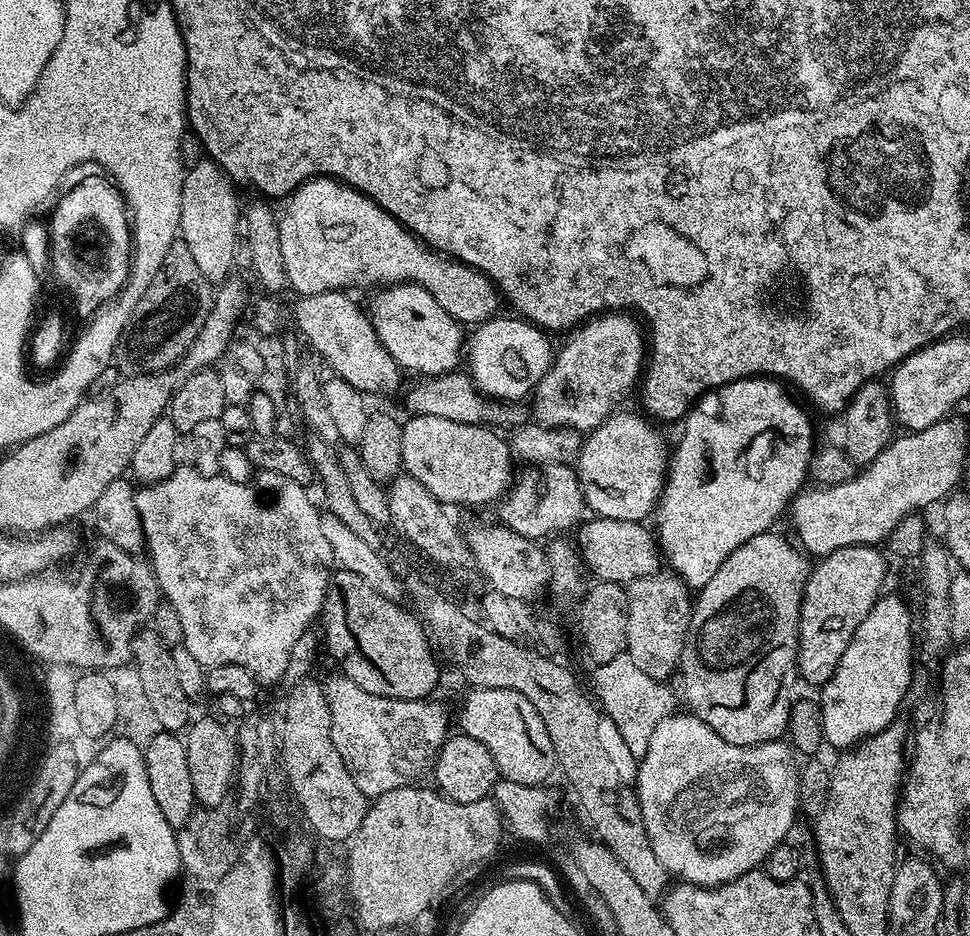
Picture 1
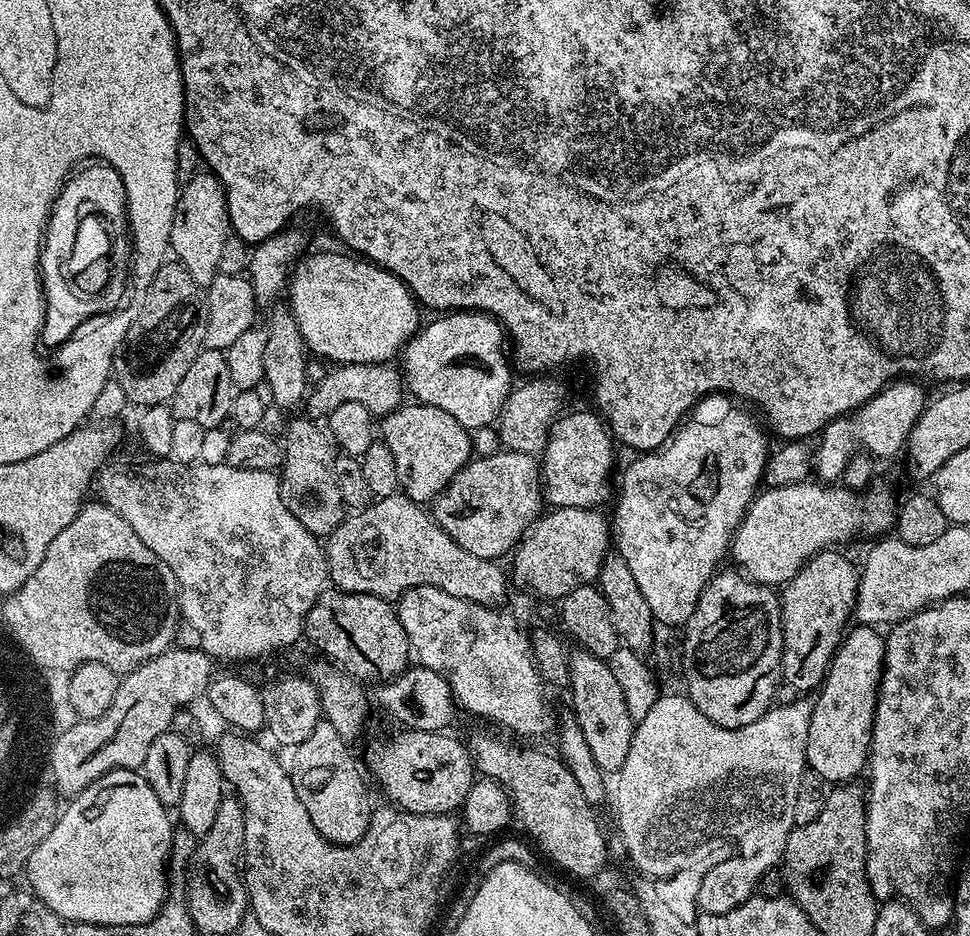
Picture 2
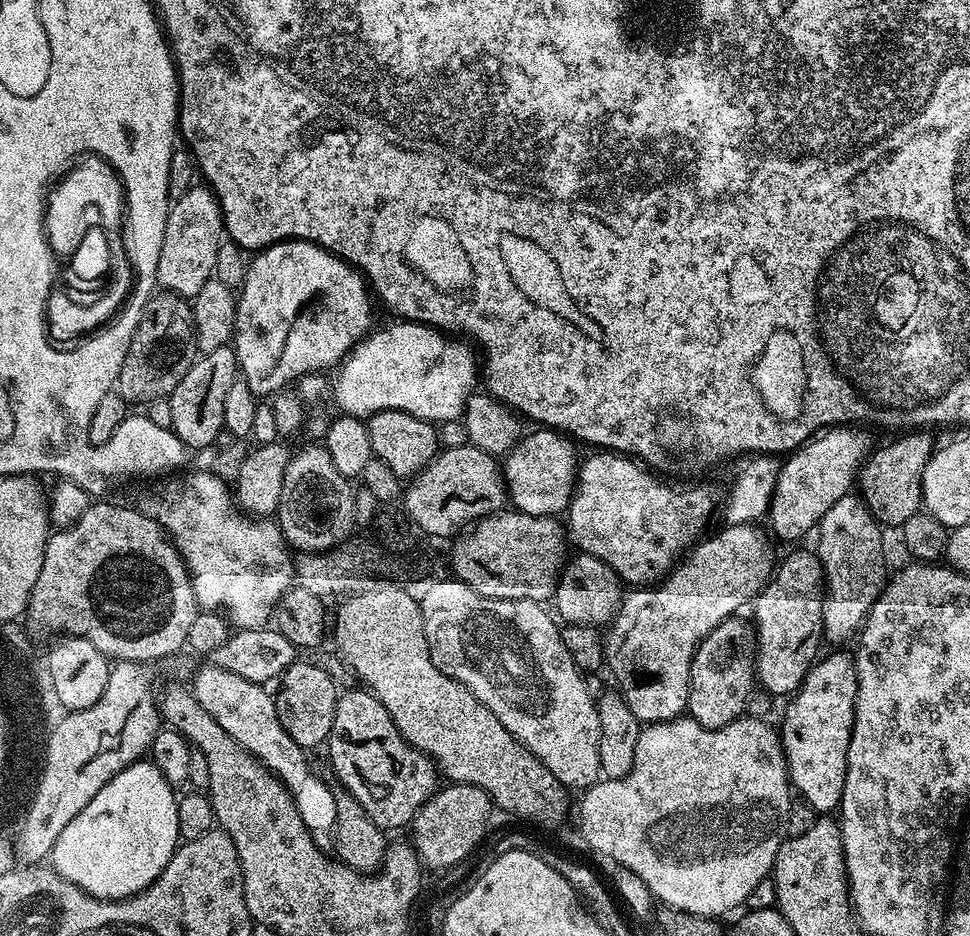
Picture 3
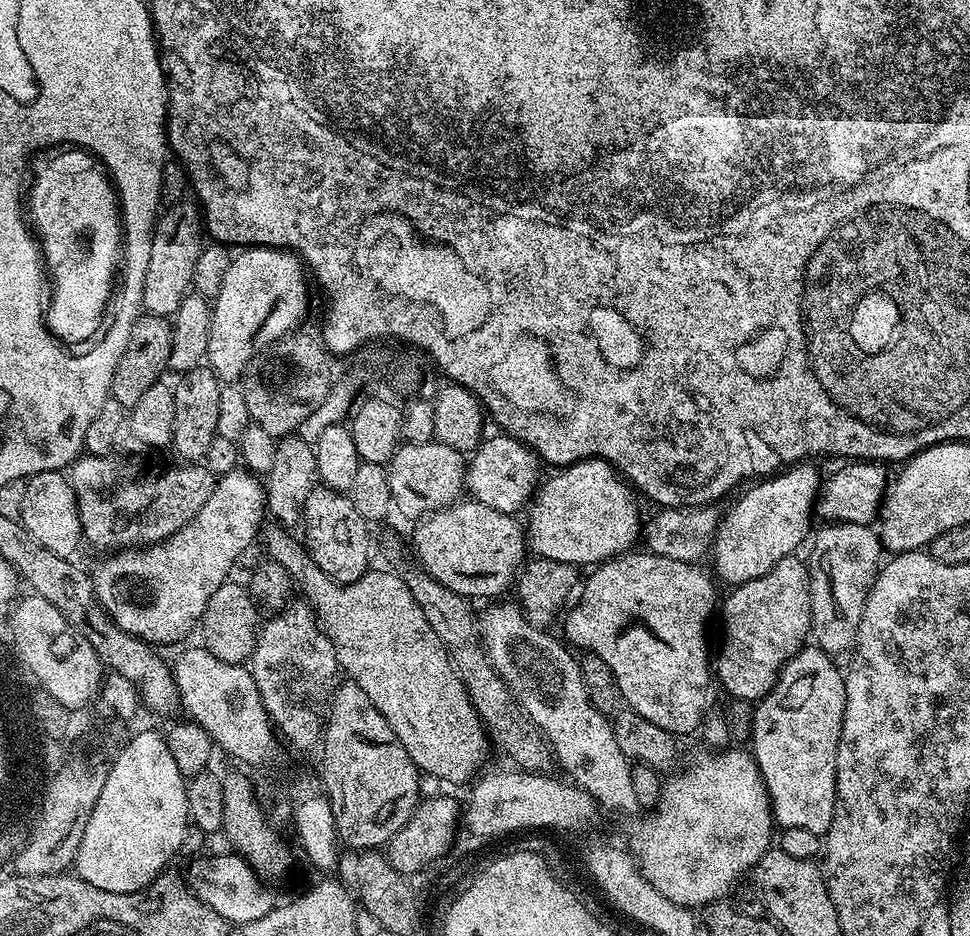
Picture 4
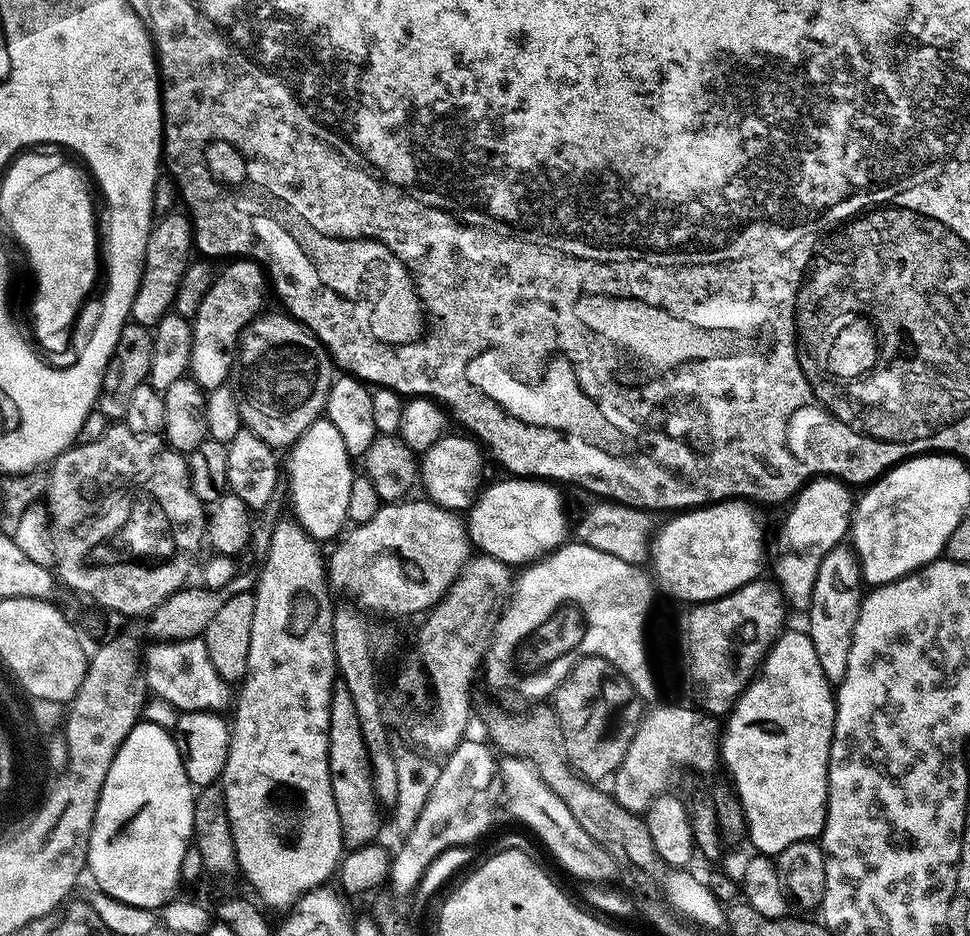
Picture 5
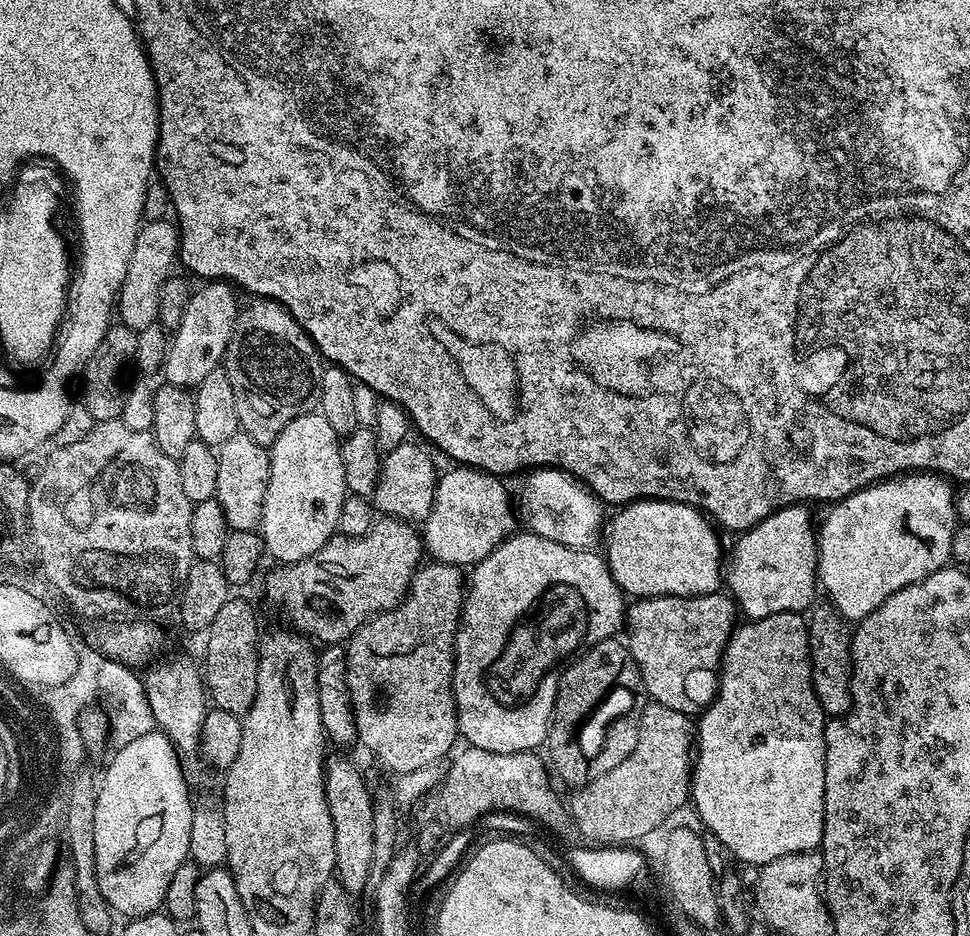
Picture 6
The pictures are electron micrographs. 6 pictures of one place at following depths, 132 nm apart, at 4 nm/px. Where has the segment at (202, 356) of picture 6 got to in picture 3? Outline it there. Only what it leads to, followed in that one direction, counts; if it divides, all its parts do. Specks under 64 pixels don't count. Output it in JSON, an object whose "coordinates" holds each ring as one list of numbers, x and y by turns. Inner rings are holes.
{"coordinates":[[281,240,259,249,253,256,256,257,253,260,251,257,244,281,238,288,230,346,236,351,239,375,248,383,252,393,258,398,268,398,281,391,287,380,295,381,297,376,320,372,324,368,335,369,373,327,374,300,361,273,342,257,309,240]]}

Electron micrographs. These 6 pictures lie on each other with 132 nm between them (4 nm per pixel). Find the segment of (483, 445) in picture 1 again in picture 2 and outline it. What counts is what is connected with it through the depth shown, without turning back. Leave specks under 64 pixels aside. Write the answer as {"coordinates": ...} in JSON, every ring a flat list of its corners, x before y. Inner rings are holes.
{"coordinates":[[408,402,389,412,378,424,378,432,382,435,382,442,394,454,394,470,398,470,399,491,404,493,418,505,424,506,435,501,440,491,462,470,468,461,473,459,472,437,469,429,462,427,455,418,450,418,446,410,438,410,438,406,421,404,419,402]]}

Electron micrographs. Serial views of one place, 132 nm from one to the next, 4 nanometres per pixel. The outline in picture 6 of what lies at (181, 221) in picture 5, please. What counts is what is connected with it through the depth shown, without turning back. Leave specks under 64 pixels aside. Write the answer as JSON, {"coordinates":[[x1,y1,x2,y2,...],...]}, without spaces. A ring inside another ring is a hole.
{"coordinates":[[171,219,158,222,141,223,138,234,134,238,134,250,130,253,130,262,126,266,126,278,122,282,118,301,118,320,133,332,138,333,146,326,157,323,158,294,162,290,162,282,173,275,180,251,180,233]]}

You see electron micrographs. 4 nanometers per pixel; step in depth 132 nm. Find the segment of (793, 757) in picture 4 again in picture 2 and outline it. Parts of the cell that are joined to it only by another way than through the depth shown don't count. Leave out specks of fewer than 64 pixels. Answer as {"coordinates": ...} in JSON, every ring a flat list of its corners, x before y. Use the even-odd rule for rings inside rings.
{"coordinates":[[856,626,841,639,840,646,832,655,832,665,824,683,815,693,816,705,810,718,810,730,806,742,806,764,829,785,843,785,857,779,856,775,865,771,868,754,872,747,872,727,876,713,876,700,880,696,880,680,884,677,884,641,875,627]]}

